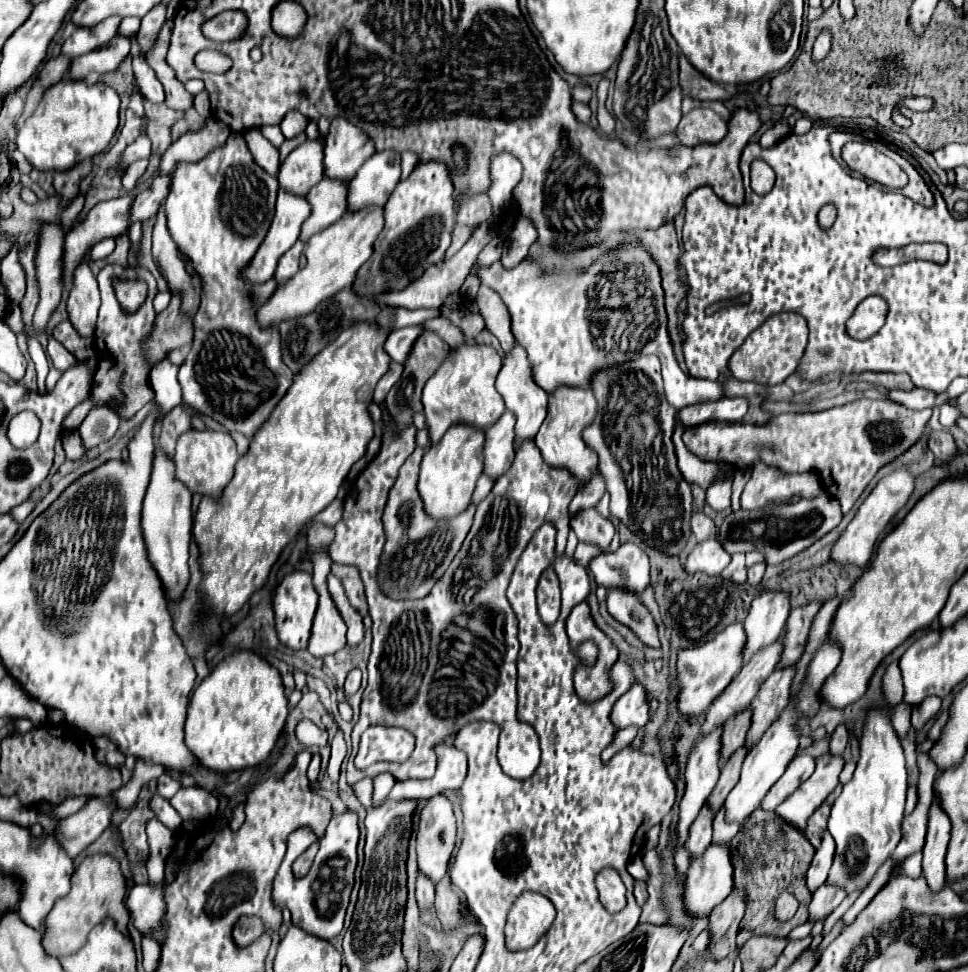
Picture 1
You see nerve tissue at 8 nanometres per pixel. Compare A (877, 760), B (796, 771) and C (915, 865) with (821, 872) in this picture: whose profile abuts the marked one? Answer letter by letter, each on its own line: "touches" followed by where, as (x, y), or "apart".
A: touches (833, 854)
B: apart
C: apart

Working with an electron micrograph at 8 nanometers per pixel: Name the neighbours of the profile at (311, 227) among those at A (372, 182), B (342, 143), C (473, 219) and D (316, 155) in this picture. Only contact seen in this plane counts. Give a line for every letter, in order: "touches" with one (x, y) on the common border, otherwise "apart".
A: touches (345, 198)
B: touches (335, 179)
C: apart
D: touches (313, 186)

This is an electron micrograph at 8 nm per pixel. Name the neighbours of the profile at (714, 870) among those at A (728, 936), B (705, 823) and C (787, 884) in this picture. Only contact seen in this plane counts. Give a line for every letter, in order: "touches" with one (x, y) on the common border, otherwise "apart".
A: touches (720, 903)
B: touches (703, 853)
C: touches (731, 865)

